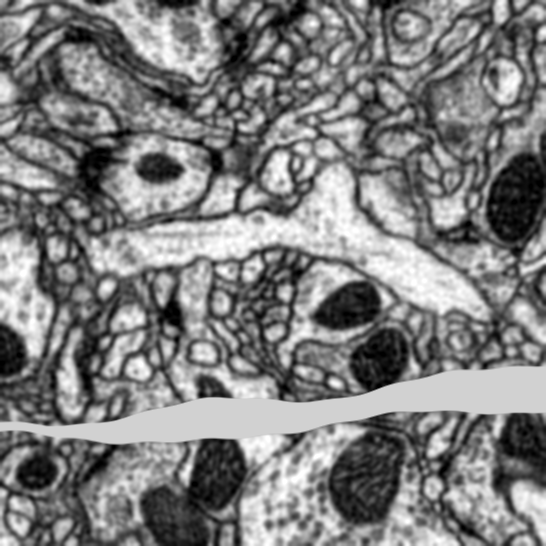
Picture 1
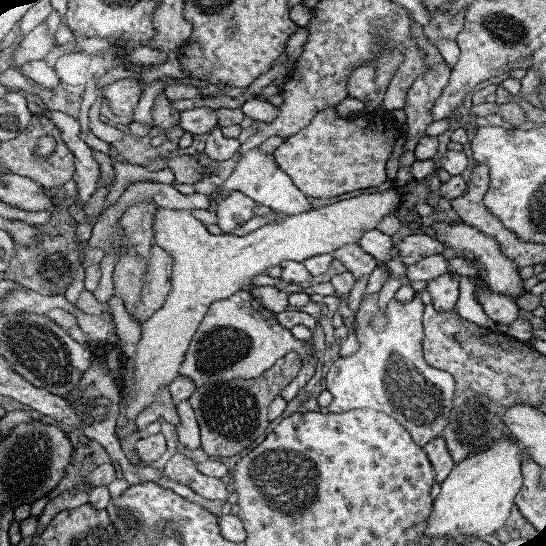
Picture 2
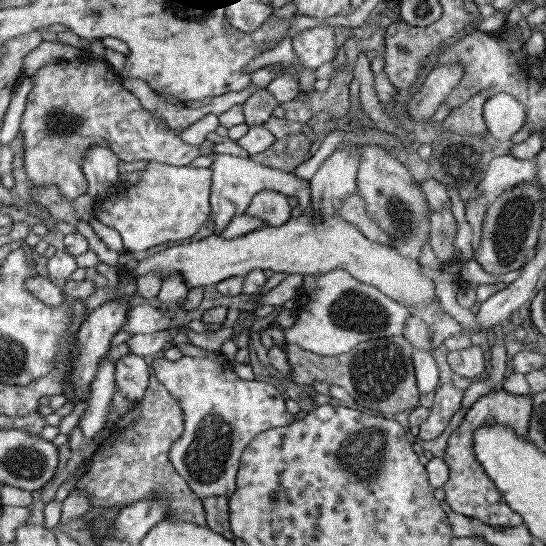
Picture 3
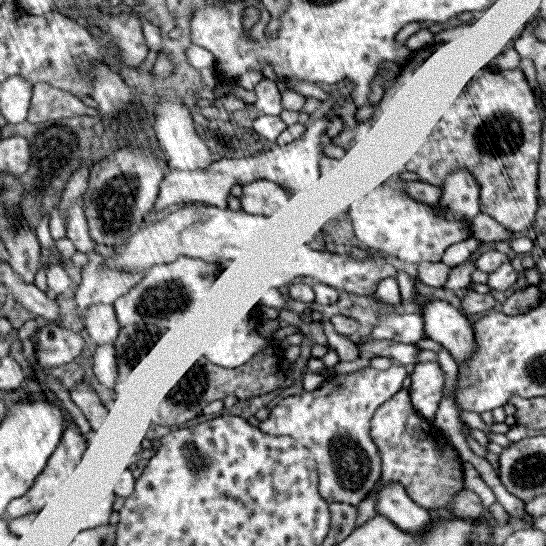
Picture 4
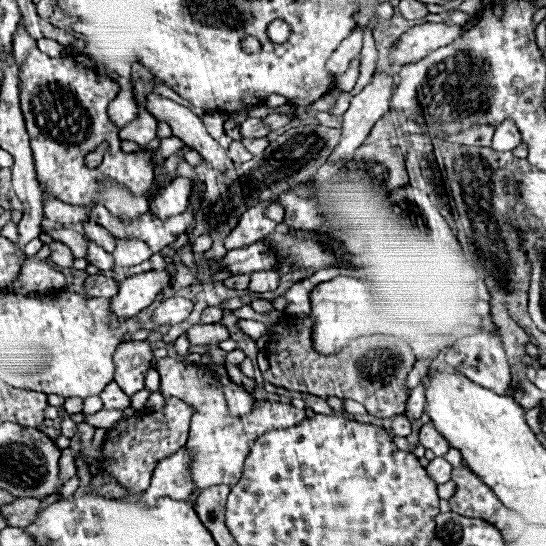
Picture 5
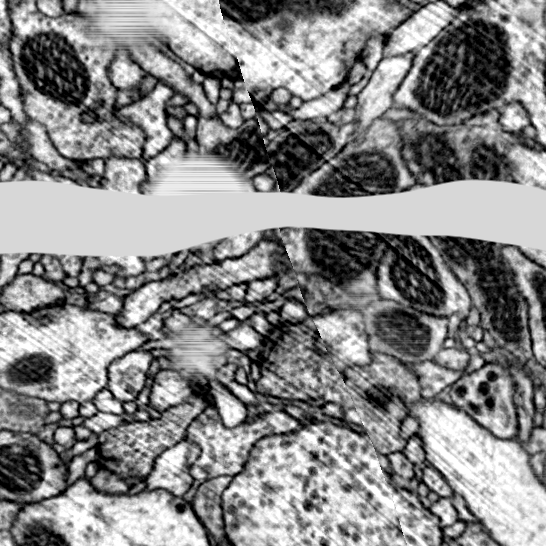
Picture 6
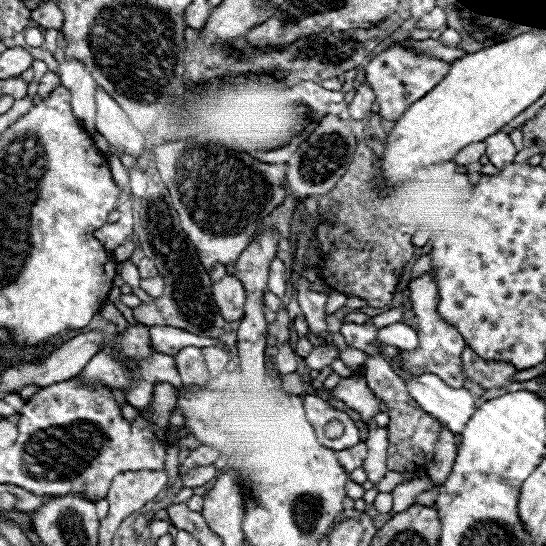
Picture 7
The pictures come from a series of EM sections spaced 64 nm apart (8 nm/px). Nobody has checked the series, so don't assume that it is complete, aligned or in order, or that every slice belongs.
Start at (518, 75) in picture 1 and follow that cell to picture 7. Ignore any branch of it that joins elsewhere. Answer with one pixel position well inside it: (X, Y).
(198, 13)

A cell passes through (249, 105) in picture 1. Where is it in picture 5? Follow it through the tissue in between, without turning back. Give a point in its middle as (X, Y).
(253, 147)

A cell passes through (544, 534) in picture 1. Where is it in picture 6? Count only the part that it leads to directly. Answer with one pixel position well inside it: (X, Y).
(494, 481)

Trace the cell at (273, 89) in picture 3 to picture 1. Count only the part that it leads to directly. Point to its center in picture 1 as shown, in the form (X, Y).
(283, 53)

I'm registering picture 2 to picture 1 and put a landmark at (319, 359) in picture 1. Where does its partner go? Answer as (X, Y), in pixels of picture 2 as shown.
(279, 377)

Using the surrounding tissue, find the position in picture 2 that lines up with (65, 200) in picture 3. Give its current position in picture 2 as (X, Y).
(415, 106)

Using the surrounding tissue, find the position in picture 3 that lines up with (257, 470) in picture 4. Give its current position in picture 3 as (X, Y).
(300, 460)

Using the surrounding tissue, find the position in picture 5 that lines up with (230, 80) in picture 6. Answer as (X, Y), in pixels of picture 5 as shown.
(233, 121)

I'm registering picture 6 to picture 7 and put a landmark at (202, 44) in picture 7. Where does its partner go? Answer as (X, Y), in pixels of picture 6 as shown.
(487, 135)

